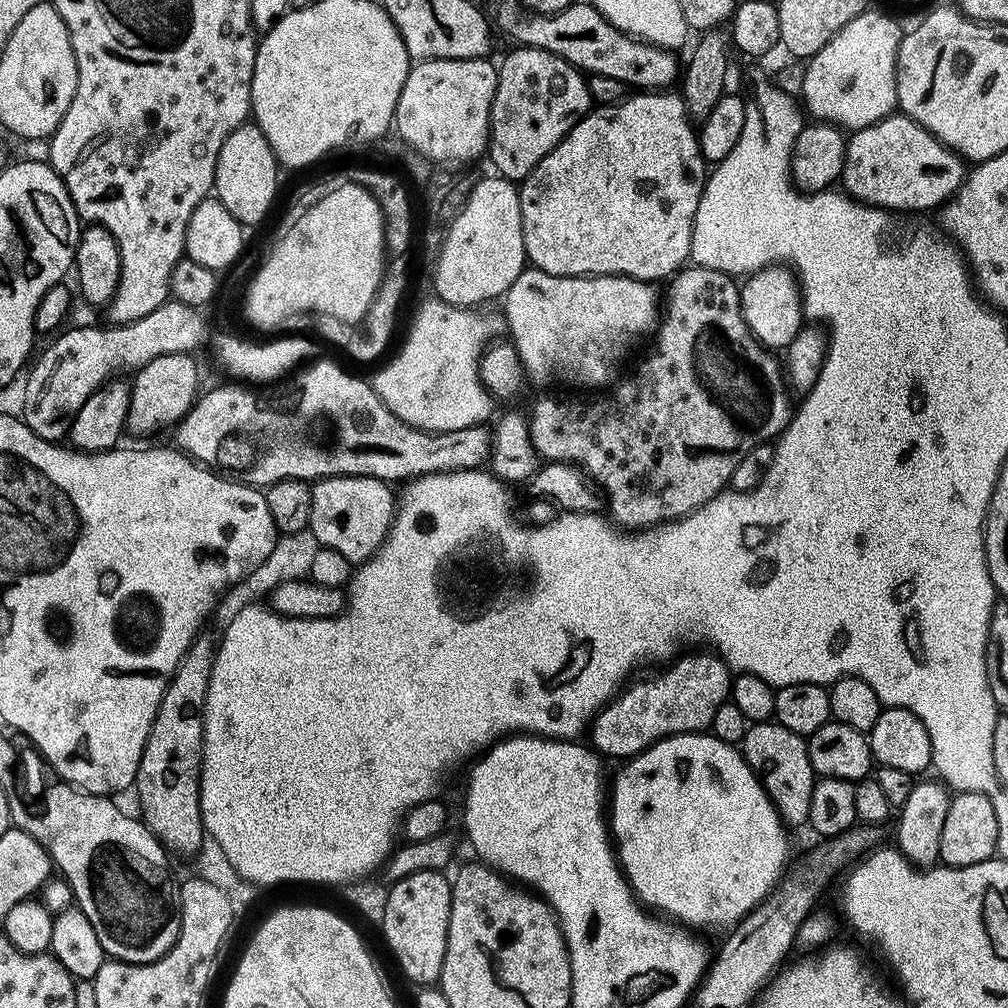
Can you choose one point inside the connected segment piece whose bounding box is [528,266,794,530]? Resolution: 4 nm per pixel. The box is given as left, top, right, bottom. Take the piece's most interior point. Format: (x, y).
(667, 441)

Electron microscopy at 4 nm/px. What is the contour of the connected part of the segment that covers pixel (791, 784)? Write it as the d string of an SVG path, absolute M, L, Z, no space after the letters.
M752 722L749 723L742 751L745 762L768 791L768 797L779 810L780 818L785 825L807 825L810 814L810 794L814 794L814 786L818 779L816 771L810 766L807 739L775 722Z

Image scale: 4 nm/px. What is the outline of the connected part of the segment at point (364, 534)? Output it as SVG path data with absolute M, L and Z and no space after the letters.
M330 476L318 479L312 484L312 506L308 530L317 538L322 548L338 550L353 566L365 564L384 544L392 528L392 517L396 515L397 497L385 481L373 476Z

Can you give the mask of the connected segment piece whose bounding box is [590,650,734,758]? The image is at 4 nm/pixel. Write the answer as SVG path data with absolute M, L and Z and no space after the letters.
M689 652L692 652L689 656L673 659L665 672L637 684L629 683L600 709L590 725L590 744L601 757L631 758L668 736L711 729L718 706L729 703L734 676L724 659L715 652Z

